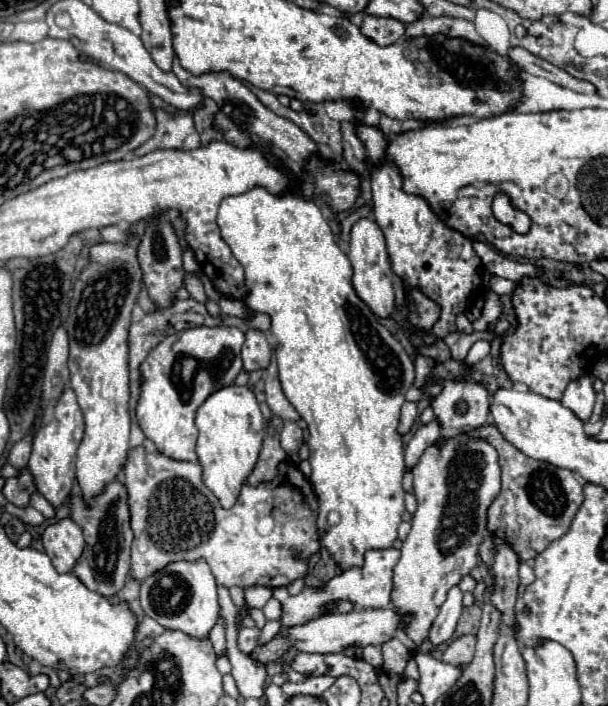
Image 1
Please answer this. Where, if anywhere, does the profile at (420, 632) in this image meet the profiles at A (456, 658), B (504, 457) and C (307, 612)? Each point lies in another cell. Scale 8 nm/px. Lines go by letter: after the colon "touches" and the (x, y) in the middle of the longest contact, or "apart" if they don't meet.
A: apart
B: touches (500, 473)
C: touches (392, 578)

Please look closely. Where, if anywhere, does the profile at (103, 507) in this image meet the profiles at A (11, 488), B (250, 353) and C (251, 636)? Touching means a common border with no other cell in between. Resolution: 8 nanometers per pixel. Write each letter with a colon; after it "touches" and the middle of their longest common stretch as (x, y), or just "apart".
A: apart
B: apart
C: apart

